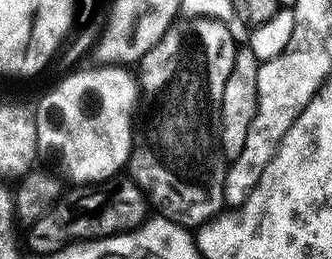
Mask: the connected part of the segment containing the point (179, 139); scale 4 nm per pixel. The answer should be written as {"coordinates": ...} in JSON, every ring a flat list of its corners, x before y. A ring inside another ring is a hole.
{"coordinates":[[179,17,175,19,168,32,168,44,170,43,170,51,159,50,157,52,158,59,162,62,162,67,166,71,170,71,174,67,174,75,170,75,166,79,166,88,163,91,146,91,143,90,138,96,138,106,136,108,136,122,134,124,134,144,130,146,130,162,128,164,129,178,133,179,137,187,144,192,147,197,149,206,154,207,159,216,172,220,173,223,179,223,187,229,197,229,202,224,213,219,219,214,224,207,224,177,226,176,226,168,228,160,222,153,222,146,218,144,218,126,220,125,220,109,222,108,222,98,224,97,224,85,228,82,228,75,232,73,234,68,234,53,236,50,236,42,230,36,229,26,225,22,221,22,214,18,185,18]]}

